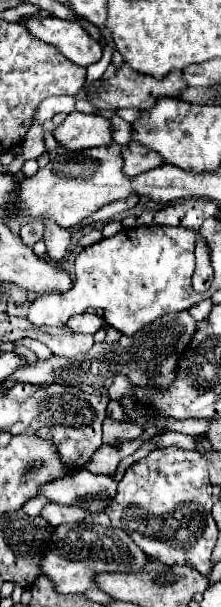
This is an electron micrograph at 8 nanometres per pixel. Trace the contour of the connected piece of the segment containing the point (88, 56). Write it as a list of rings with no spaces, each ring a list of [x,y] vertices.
[[[25,17],[21,21],[25,29],[37,39],[55,45],[67,59],[75,65],[87,67],[101,59],[101,45],[75,21],[59,19],[59,17]]]

